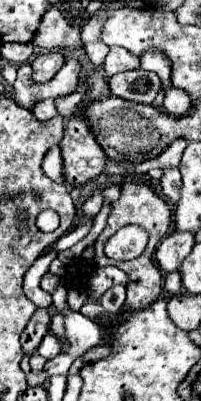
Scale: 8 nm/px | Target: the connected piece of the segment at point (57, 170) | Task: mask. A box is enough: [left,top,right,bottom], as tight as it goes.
[43,145,65,183]

